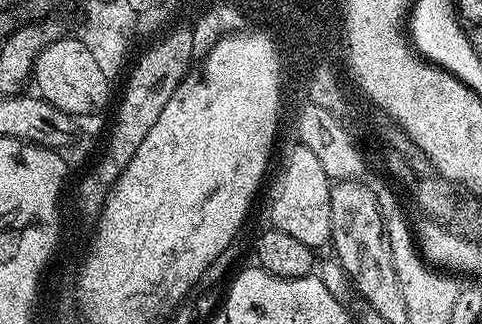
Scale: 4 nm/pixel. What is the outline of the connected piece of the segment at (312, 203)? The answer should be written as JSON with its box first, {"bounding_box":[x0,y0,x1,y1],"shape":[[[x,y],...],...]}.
{"bounding_box":[271,144,333,246],"shape":[[[297,144],[295,148],[284,165],[280,194],[272,201],[271,224],[307,245],[327,246],[331,242],[330,197],[333,182],[326,171],[322,171],[322,163],[318,163],[314,151],[302,144]]]}

